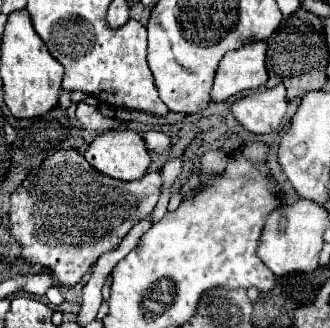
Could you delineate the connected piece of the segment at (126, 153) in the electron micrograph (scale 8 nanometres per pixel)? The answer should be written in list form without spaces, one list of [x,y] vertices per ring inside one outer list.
[[[110,129],[100,133],[90,143],[84,157],[100,173],[122,181],[140,179],[150,165],[146,143],[132,129]]]

